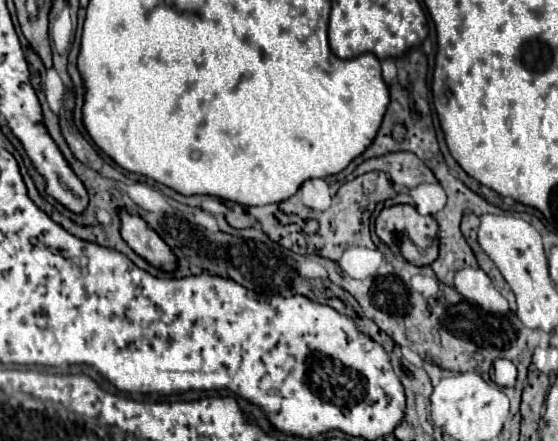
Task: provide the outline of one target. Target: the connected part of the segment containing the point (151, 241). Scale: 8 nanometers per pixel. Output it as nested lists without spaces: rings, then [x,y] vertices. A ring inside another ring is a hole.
[[[121,207],[119,219],[121,219],[121,237],[137,255],[141,255],[145,261],[163,271],[173,271],[177,267],[173,251],[153,229],[147,227],[147,223],[139,215],[131,215],[127,213],[127,209]]]

